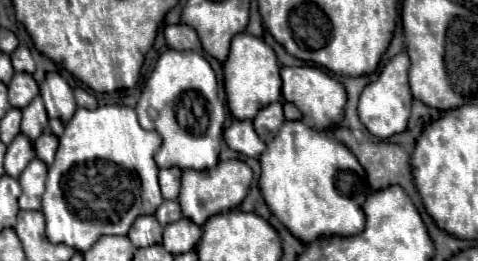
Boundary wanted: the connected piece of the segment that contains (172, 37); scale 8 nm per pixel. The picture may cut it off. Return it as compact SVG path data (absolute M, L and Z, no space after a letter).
M178 23L178 25L166 25L164 27L164 37L168 47L176 49L176 51L188 51L188 49L200 49L200 41L198 35L192 27Z

